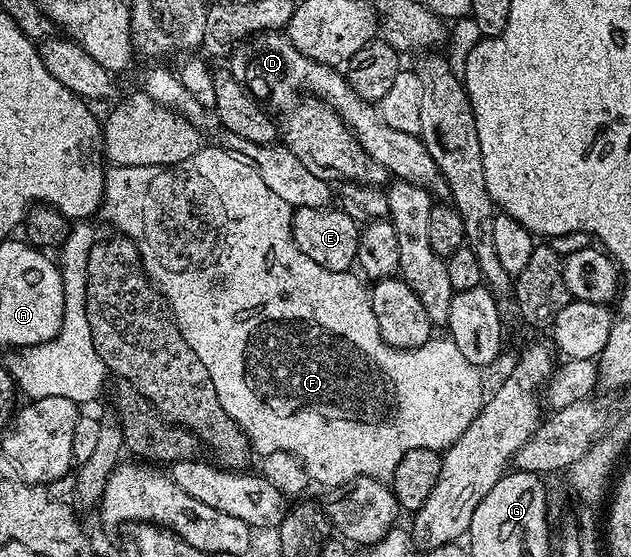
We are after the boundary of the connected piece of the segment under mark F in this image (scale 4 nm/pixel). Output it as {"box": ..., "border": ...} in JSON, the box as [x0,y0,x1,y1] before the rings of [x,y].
{"box":[103,144,483,488],"border":[[[221,144],[202,145],[199,152],[174,166],[113,164],[105,171],[103,215],[117,229],[114,231],[129,238],[139,248],[141,265],[149,275],[149,281],[168,302],[183,340],[187,340],[187,344],[191,344],[191,352],[203,360],[203,368],[207,368],[207,376],[211,376],[211,384],[215,384],[223,412],[227,412],[227,416],[231,416],[231,420],[235,420],[239,429],[248,436],[250,447],[256,453],[258,450],[261,456],[275,452],[295,455],[310,479],[321,486],[340,488],[357,478],[392,479],[399,460],[403,460],[407,452],[415,448],[444,452],[451,444],[455,444],[455,440],[459,440],[459,436],[463,436],[463,432],[467,432],[467,424],[475,420],[483,405],[482,371],[469,363],[467,356],[455,348],[452,338],[448,336],[434,336],[421,346],[414,346],[412,350],[388,346],[383,336],[379,336],[379,324],[371,308],[369,290],[364,286],[366,283],[349,270],[328,270],[315,264],[311,256],[303,256],[303,252],[299,252],[293,243],[293,212],[294,207],[289,206],[287,200],[279,200],[279,196],[267,188],[263,176],[259,176],[251,164],[239,160]]]}

